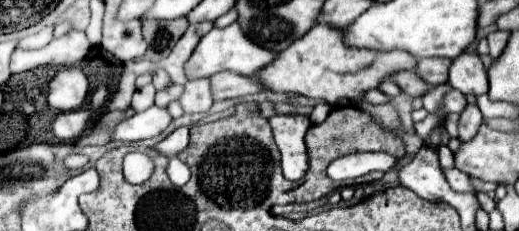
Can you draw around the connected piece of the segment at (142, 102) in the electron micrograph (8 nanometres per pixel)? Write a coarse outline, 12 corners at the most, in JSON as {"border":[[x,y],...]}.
{"border":[[150,88],[140,90],[140,96],[132,97],[131,107],[136,112],[154,105]]}

